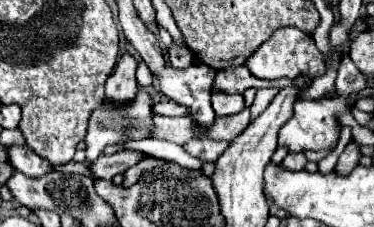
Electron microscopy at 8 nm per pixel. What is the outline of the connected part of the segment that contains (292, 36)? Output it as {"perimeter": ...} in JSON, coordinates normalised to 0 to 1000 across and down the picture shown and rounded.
{"perimeter":[[[754,119],[711,189],[701,189],[701,225],[668,242],[668,313],[695,348],[743,348],[743,339],[791,348],[802,330],[840,348],[872,322],[872,286],[861,233],[840,198],[834,154],[818,154],[791,119]]]}

